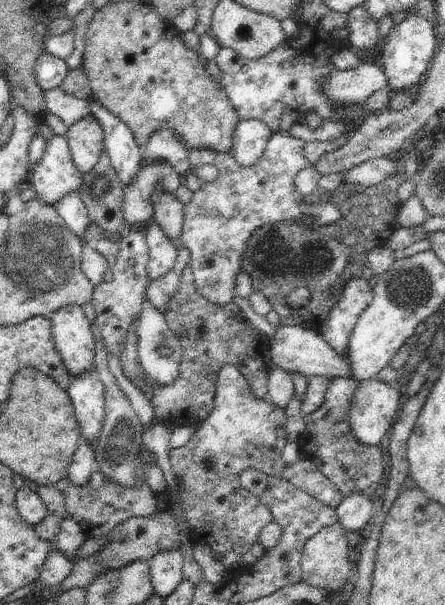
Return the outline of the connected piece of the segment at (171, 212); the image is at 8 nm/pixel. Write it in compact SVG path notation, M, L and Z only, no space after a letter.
M160 189L153 193L151 197L154 206L154 220L163 230L164 235L177 248L180 248L180 236L183 232L184 204L181 203L174 194L165 193Z

